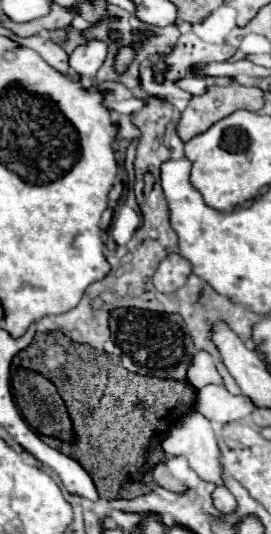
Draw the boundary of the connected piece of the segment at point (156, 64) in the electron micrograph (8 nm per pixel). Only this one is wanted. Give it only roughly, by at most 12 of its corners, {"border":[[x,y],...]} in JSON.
{"border":[[152,54],[152,64],[154,82],[162,84],[168,72],[162,54]]}

